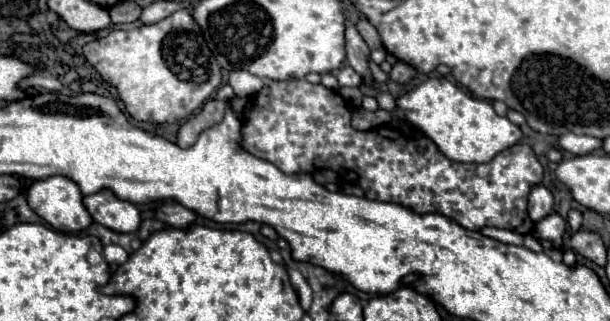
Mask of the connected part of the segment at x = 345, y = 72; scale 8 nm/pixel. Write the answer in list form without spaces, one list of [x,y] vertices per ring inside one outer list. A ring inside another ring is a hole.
[[[344,66],[338,72],[338,82],[340,82],[340,86],[358,86],[362,82],[362,78],[350,66]]]

